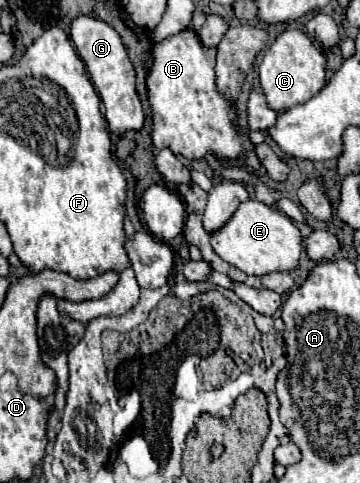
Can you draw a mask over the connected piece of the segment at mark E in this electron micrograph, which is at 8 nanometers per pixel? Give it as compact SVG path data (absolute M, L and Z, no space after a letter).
M256 199L244 201L232 219L216 233L210 235L212 249L230 265L238 267L246 275L270 275L270 273L290 273L298 267L302 255L302 235L300 229L282 211L268 207Z

